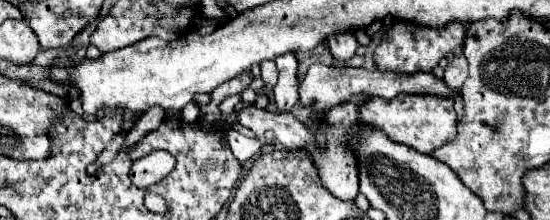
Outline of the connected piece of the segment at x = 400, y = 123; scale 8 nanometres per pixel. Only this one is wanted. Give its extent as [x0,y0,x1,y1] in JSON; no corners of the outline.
[359,94,457,154]

